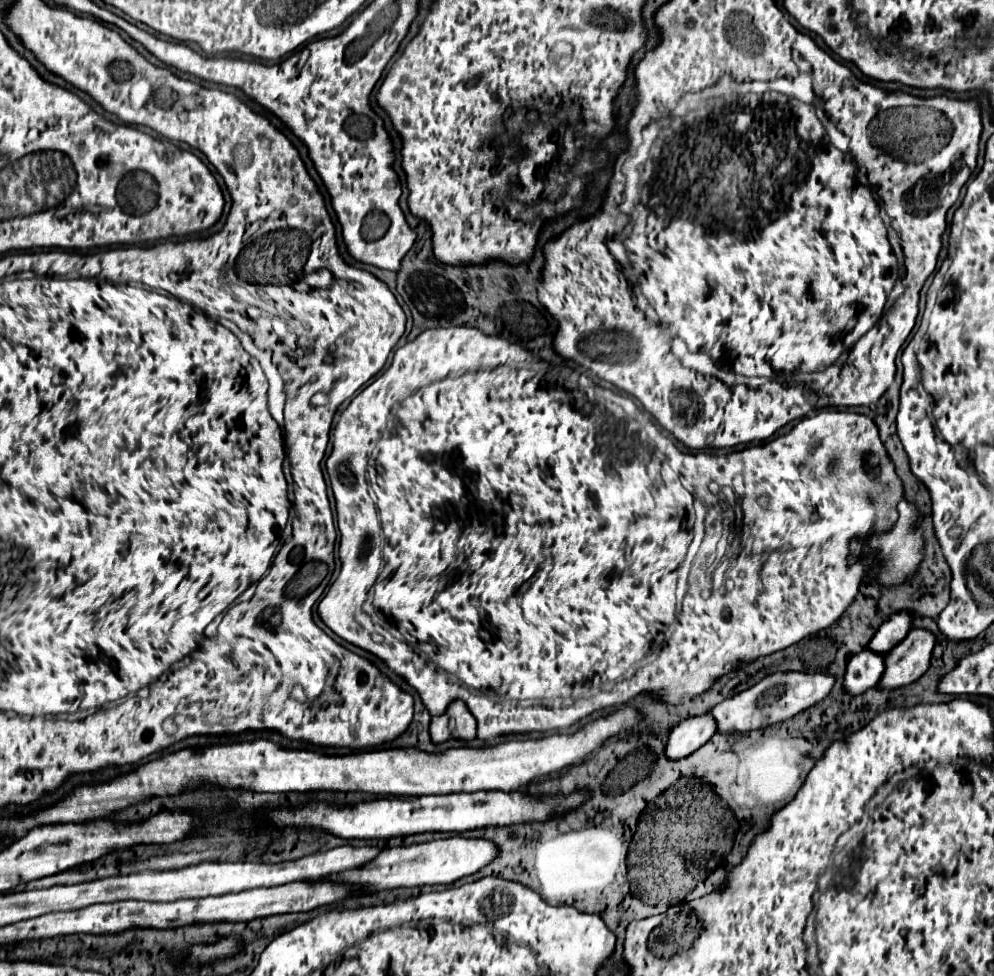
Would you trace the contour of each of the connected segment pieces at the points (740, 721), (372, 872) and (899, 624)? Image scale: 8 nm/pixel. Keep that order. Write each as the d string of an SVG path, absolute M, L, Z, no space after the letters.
M773 672L751 688L719 702L711 712L717 720L719 732L747 732L795 716L797 712L821 702L833 686L835 676L829 672Z
M453 836L453 838L433 840L433 842L425 842L425 844L387 848L373 862L369 862L365 868L341 872L341 874L329 876L329 878L337 880L337 882L365 884L367 892L387 890L387 888L435 886L435 884L453 884L463 876L475 874L477 870L491 864L491 860L495 860L495 844L491 844L491 840Z
M895 612L895 616L889 616L889 620L879 626L873 640L869 642L869 648L873 652L889 652L907 636L907 632L911 630L911 622L913 616L907 616L907 612Z

